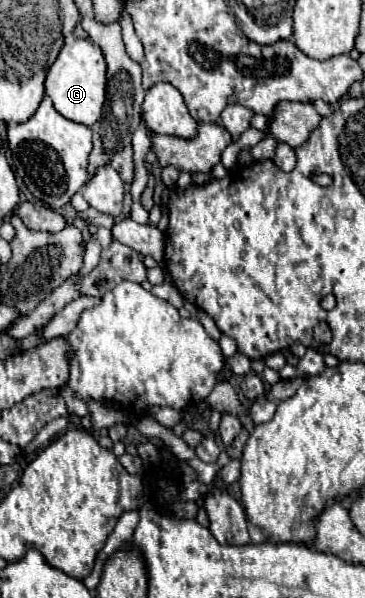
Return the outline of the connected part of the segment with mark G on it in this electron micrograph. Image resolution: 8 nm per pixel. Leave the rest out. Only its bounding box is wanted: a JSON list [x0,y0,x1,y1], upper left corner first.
[46,35,106,127]

